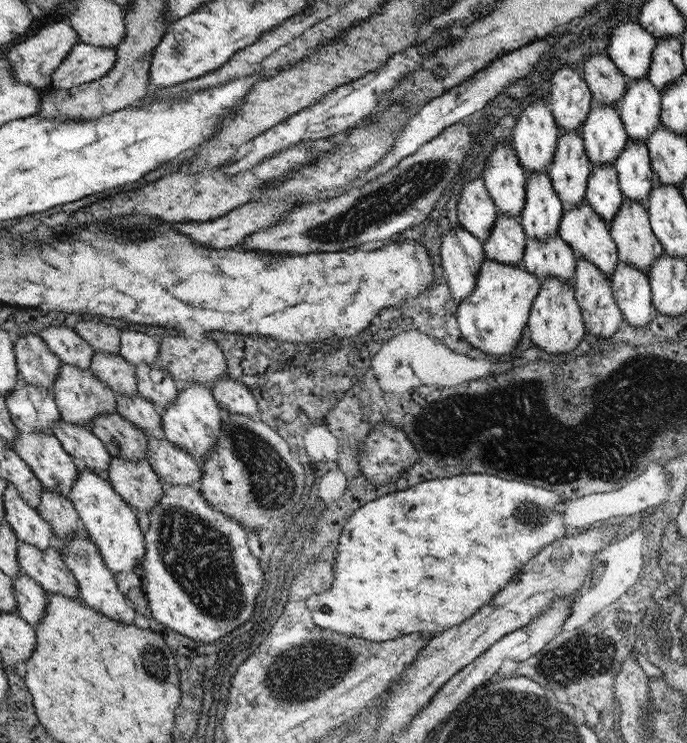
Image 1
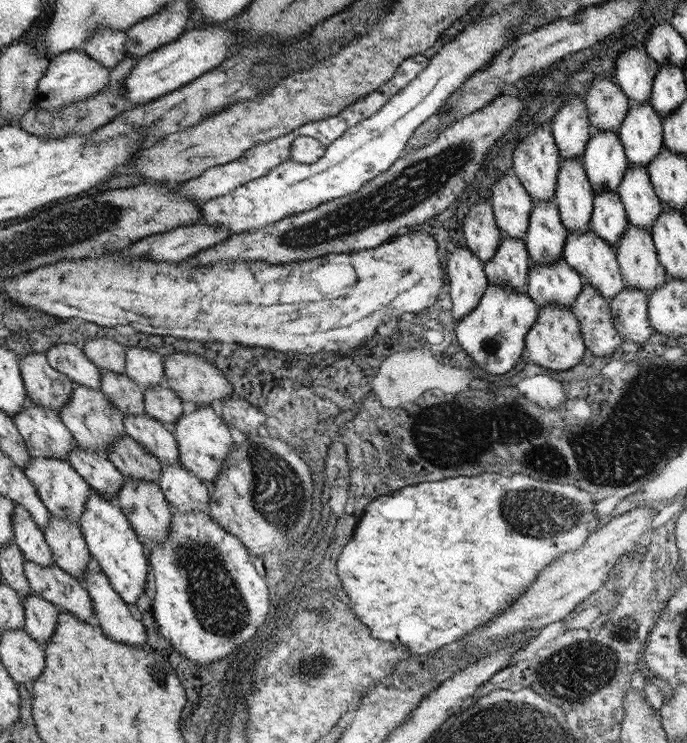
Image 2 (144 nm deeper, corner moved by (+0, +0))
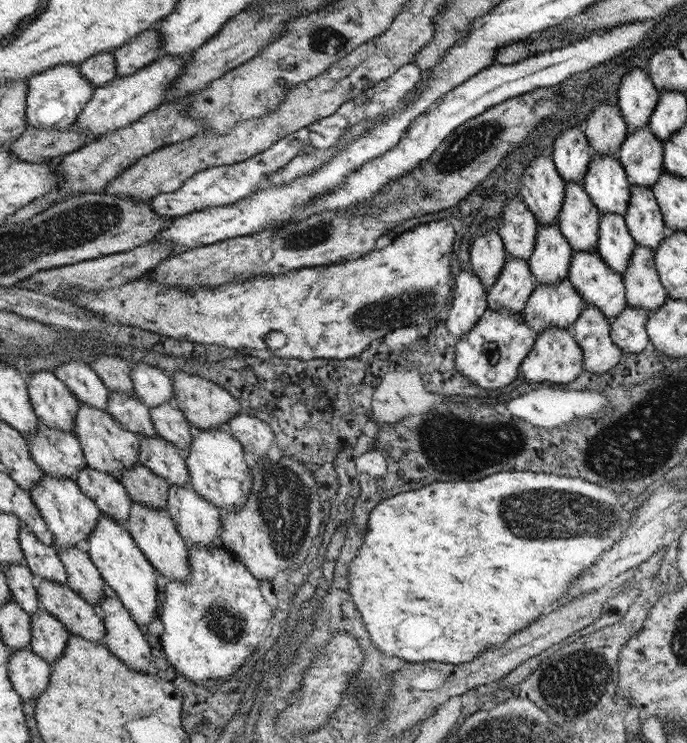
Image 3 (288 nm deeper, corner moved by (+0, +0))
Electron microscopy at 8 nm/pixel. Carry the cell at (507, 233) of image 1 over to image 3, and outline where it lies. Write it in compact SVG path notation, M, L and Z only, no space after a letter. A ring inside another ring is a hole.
M507 256L507 262L505 262L505 268L499 276L499 280L495 282L495 286L491 290L487 290L487 306L491 310L509 310L509 312L523 312L525 310L525 304L527 300L531 298L531 294L535 292L535 288L539 286L537 278L531 274L531 268L529 268L529 262L525 260L519 260L519 258L513 258L513 256Z

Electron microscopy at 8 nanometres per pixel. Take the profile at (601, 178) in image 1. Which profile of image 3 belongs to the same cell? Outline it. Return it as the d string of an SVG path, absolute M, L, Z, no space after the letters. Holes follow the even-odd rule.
M603 214L599 222L599 242L597 242L597 254L603 258L603 262L615 270L619 276L625 274L629 260L635 252L635 240L631 238L625 216L621 214Z

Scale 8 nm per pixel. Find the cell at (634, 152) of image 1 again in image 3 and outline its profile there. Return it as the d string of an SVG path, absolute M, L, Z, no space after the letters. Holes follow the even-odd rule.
M631 186L631 202L627 202L625 224L635 244L647 246L651 252L655 252L667 238L659 202L649 188Z

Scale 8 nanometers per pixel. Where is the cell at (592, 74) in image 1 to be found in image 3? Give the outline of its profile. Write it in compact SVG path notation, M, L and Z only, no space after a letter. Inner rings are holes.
M601 104L585 118L583 132L595 154L617 156L627 138L627 124L617 106Z

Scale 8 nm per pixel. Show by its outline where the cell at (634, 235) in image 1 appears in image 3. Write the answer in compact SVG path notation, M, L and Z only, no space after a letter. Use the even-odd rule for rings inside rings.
M635 246L629 266L621 278L629 308L643 308L649 314L659 310L669 298L655 268L655 252L647 246Z

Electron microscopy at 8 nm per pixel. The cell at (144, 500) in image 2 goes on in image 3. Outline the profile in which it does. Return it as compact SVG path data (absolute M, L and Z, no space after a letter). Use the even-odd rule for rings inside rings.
M129 502L129 518L125 520L125 530L133 536L135 544L143 550L143 556L151 560L155 570L159 570L163 580L187 580L191 578L191 570L187 568L187 544L183 542L177 524L163 508L149 508L139 502Z

